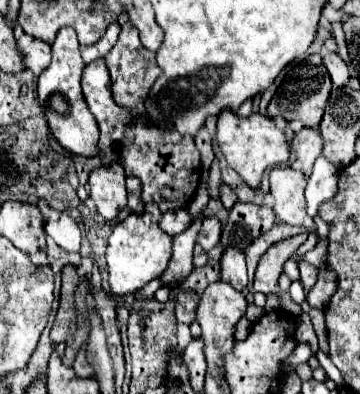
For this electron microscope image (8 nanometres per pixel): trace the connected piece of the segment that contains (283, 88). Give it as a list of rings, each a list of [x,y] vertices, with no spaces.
[[[312,54],[306,60],[298,62],[286,74],[286,78],[282,80],[274,98],[268,104],[268,116],[272,116],[272,118],[282,116],[288,122],[300,120],[302,126],[306,126],[306,128],[318,128],[318,124],[322,120],[322,114],[324,114],[324,106],[326,106],[330,88],[332,88],[332,82],[330,82],[330,76],[326,72],[324,64],[322,64],[320,54]]]

